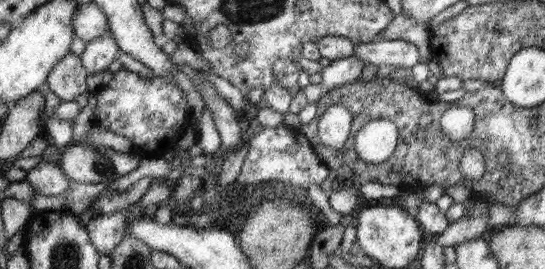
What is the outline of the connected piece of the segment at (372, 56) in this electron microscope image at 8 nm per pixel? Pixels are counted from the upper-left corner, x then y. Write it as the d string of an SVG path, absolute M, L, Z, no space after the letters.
M376 40L356 45L354 57L364 61L366 65L374 64L377 67L392 65L394 67L412 69L421 62L420 52L415 45L403 40Z

